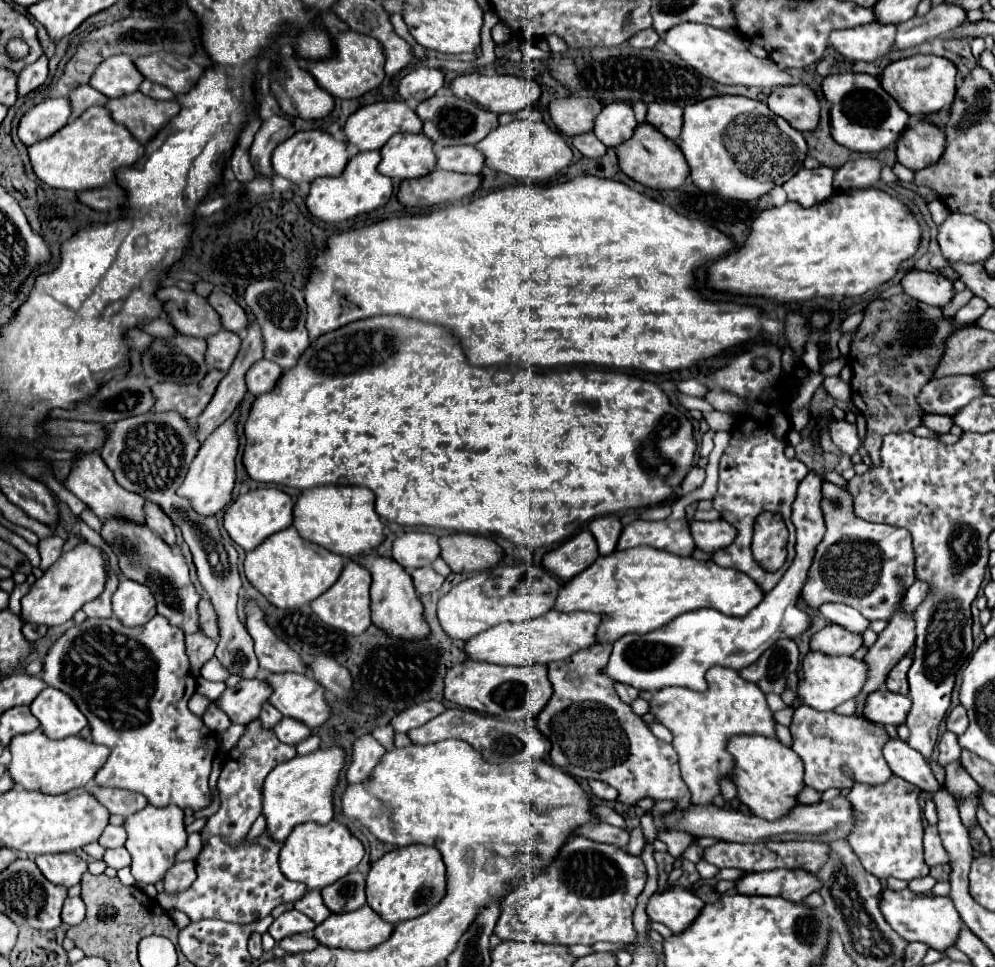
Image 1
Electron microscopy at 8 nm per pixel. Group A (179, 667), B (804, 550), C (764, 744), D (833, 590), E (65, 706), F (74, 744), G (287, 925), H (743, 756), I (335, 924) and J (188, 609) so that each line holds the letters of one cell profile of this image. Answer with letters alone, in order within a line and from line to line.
A
B
C H
D
E
F
G
I
J

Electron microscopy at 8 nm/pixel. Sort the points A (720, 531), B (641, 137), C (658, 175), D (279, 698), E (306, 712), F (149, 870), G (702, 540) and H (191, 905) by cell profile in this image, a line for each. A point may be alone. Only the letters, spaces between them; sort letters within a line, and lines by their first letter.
A G
B C
D E
F
H

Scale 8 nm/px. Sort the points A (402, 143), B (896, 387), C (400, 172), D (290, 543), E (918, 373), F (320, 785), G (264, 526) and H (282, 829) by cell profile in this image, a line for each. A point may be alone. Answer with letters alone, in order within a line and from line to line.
A C
B E
D
F H
G

